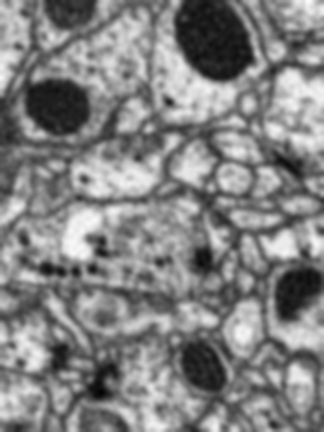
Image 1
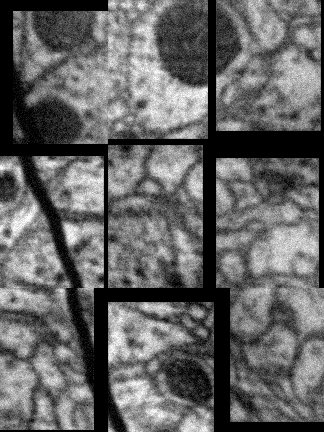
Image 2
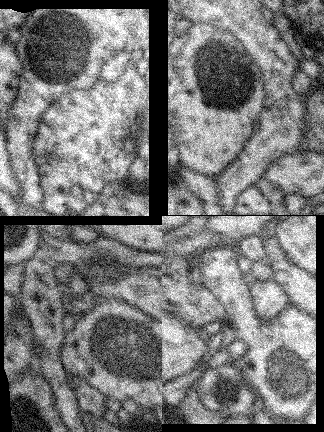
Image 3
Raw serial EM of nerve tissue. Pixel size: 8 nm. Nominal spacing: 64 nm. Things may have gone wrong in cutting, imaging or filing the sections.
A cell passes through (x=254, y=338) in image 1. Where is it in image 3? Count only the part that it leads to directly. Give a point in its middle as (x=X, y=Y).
(x=271, y=298)

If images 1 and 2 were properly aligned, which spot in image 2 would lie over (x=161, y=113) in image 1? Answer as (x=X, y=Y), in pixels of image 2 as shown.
(x=138, y=114)

